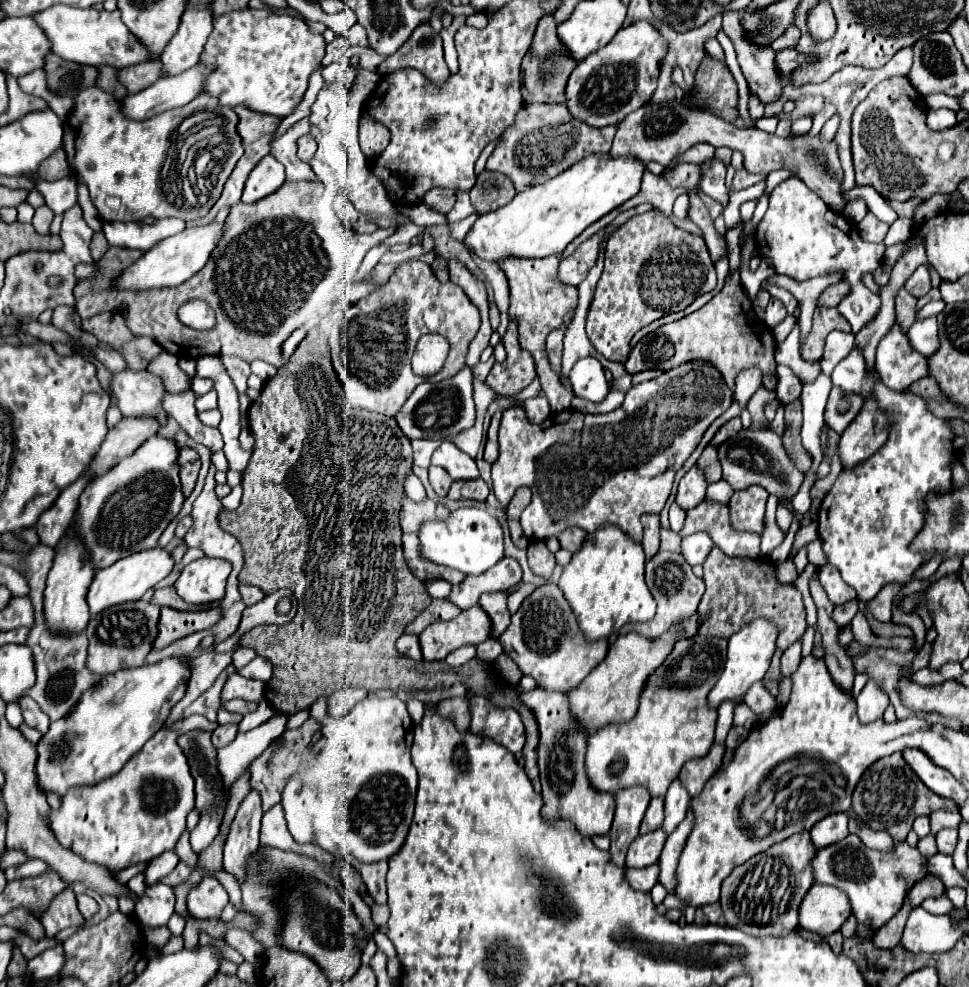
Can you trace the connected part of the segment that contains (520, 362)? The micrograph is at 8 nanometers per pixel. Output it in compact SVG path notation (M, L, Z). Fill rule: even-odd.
M510 320L506 334L502 338L502 344L506 348L506 360L504 362L494 362L486 386L490 386L494 392L502 396L514 396L522 388L526 388L532 378L536 378L536 366L534 358L530 352L520 348L518 342L518 328L516 320Z

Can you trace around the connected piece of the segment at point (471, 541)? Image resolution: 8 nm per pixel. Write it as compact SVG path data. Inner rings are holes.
M458 508L450 512L450 518L444 522L426 522L420 528L418 538L420 538L422 556L426 556L436 564L456 568L466 576L472 574L478 576L504 558L502 528L498 520L482 508Z

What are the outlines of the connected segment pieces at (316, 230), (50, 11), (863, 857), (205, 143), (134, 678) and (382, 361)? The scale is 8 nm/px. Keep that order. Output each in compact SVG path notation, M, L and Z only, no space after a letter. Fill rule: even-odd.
M320 180L314 182L286 182L278 192L258 200L254 204L236 204L230 208L230 214L224 224L224 232L210 254L206 266L192 276L192 280L176 286L176 288L162 288L154 292L116 292L112 290L112 280L130 266L130 260L138 260L138 250L128 248L110 248L104 258L96 264L96 276L80 280L74 288L76 296L76 310L80 318L90 318L94 314L106 310L122 310L126 308L126 324L138 336L154 338L166 352L176 354L178 358L200 358L200 356L238 356L246 362L264 360L276 368L286 364L280 356L280 344L292 330L302 326L324 302L324 292L330 290L328 276L348 276L354 278L364 254L372 244L382 242L386 236L394 232L394 228L378 228L372 234L358 234L352 228L346 230L338 220L332 208L334 194L326 194L326 188ZM190 300L204 300L216 312L216 326L212 330L194 330L186 328L178 320L178 308Z
M56 4L42 12L36 12L34 22L44 30L50 40L50 50L70 62L100 66L108 64L114 68L126 68L138 62L148 60L146 48L128 32L124 22L120 20L120 10L114 12L98 12L94 8L76 8L66 4Z
M848 834L844 840L820 848L810 866L814 882L836 886L848 894L852 914L860 922L856 930L860 936L872 936L874 930L886 924L902 908L906 890L926 876L926 858L918 852L918 848L910 848L906 842L902 842L894 854L876 852L864 846L856 834Z
M96 86L80 92L74 102L76 112L72 112L64 124L64 150L68 154L70 168L88 184L90 198L98 208L100 218L106 222L132 222L144 220L146 216L172 216L182 220L202 218L220 198L222 186L244 154L242 140L236 132L236 112L232 108L220 106L214 96L198 96L182 108L166 110L144 122L128 120L118 110L108 110L108 102L116 102L116 98Z
M176 658L104 676L100 684L84 692L66 718L52 722L36 744L38 788L64 796L68 788L96 786L116 774L162 728L170 708L184 696L188 678L188 664Z
M410 260L400 264L384 286L358 300L346 312L340 334L336 334L336 340L328 342L328 346L348 404L374 410L384 416L396 416L412 390L424 380L410 368L416 340L422 334L432 332L444 334L450 340L448 360L436 374L436 380L444 380L466 366L468 346L478 328L478 308L468 300L464 290L452 282L442 284L434 276L430 264Z

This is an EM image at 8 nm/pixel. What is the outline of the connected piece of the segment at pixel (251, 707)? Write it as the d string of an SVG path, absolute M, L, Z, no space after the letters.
M230 700L230 702L224 702L224 708L228 708L230 712L246 714L246 712L254 712L258 708L258 704L256 702L244 702L244 700Z

